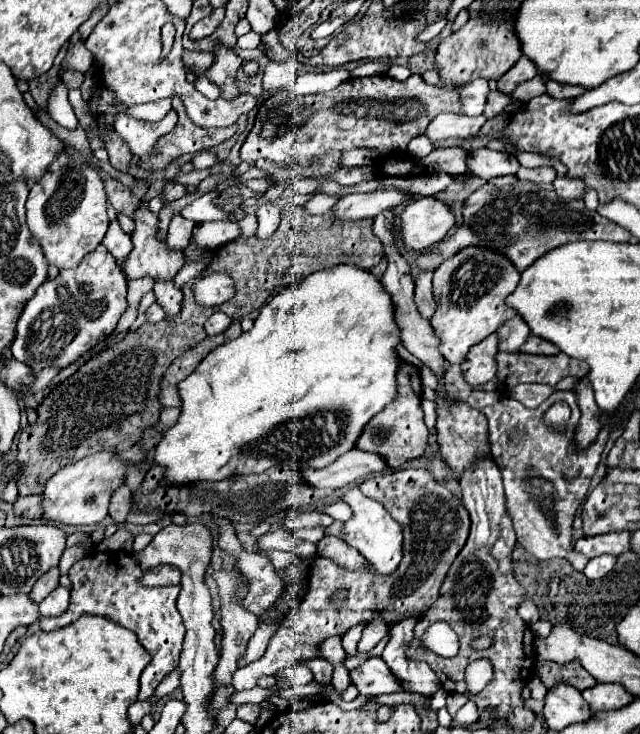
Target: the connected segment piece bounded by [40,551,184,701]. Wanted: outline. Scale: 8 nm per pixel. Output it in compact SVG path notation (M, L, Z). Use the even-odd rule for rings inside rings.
M94 551L94 553L86 555L82 561L74 563L70 567L68 575L72 581L72 595L70 595L70 605L68 605L66 613L56 617L54 621L48 621L48 617L40 619L40 629L54 631L58 627L70 625L82 613L104 615L112 621L118 621L122 627L132 629L138 635L138 641L142 643L142 647L152 655L152 661L147 666L147 670L143 670L140 677L138 700L144 701L144 699L152 697L152 693L160 685L160 681L178 667L180 645L184 641L184 623L176 609L180 585L166 587L166 589L142 587L138 583L138 577L142 575L140 565L126 551L108 551L108 553Z

